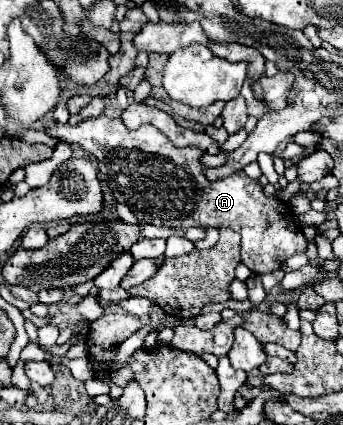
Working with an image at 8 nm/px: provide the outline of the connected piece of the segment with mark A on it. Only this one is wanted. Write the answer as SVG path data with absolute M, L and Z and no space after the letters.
M87 118L79 122L77 126L71 124L55 124L53 120L45 126L47 134L51 138L79 144L83 150L91 154L91 158L97 162L101 178L107 182L111 194L119 204L125 204L139 220L141 224L153 224L153 226L181 226L181 228L233 228L241 234L241 262L253 272L253 274L269 274L281 264L297 254L305 252L307 238L303 236L301 228L297 230L295 216L289 208L289 204L283 204L279 198L267 198L263 194L263 186L257 180L251 180L245 172L235 172L233 176L227 176L217 182L209 182L203 174L205 166L199 162L201 150L195 146L187 148L175 148L165 134L161 134L153 126L139 126L137 130L129 130L123 126L121 118Z

